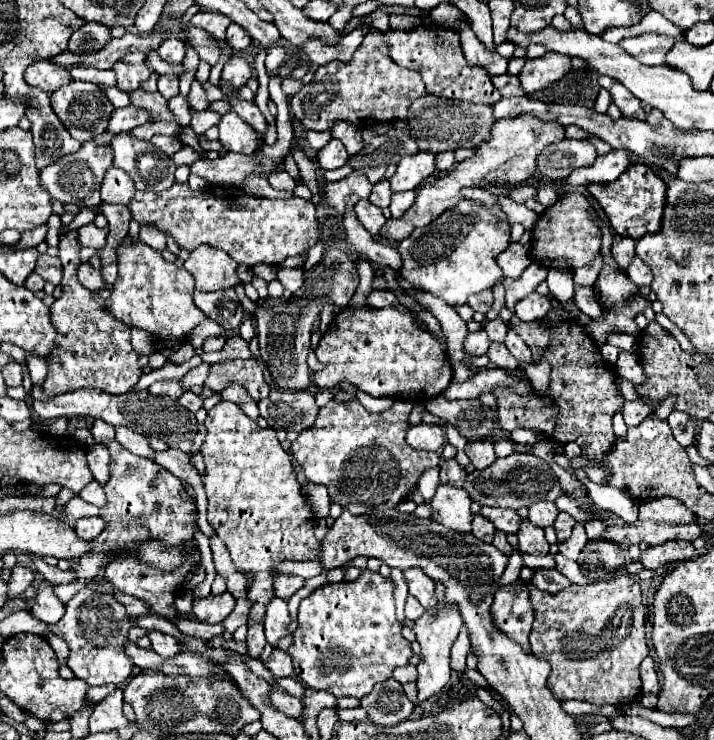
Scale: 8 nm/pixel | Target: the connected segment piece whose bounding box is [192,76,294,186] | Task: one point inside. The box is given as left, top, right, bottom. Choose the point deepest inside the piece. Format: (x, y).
(231, 169)

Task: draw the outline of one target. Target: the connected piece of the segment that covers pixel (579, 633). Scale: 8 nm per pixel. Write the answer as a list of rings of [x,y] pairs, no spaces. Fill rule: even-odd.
[[[618,574],[586,586],[572,584],[554,596],[538,592],[534,586],[530,592],[536,610],[530,650],[552,664],[548,686],[558,698],[574,698],[594,706],[624,706],[640,696],[638,668],[650,656],[650,646],[644,630],[644,600],[634,576]]]

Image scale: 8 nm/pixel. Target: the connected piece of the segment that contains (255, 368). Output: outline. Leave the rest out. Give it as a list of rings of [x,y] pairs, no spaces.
[[[256,358],[226,360],[220,364],[214,364],[210,368],[210,376],[204,386],[212,388],[214,392],[222,392],[222,388],[226,388],[226,384],[232,384],[232,382],[242,384],[252,396],[252,400],[256,402],[260,402],[262,398],[268,398],[270,394],[270,386],[264,382],[262,368],[258,366]]]

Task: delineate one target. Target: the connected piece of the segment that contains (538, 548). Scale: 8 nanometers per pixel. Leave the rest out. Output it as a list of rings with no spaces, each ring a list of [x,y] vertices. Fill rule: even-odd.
[[[522,520],[518,540],[520,540],[520,552],[524,554],[548,554],[550,552],[550,544],[544,538],[544,530],[538,526],[532,526],[528,520]]]

